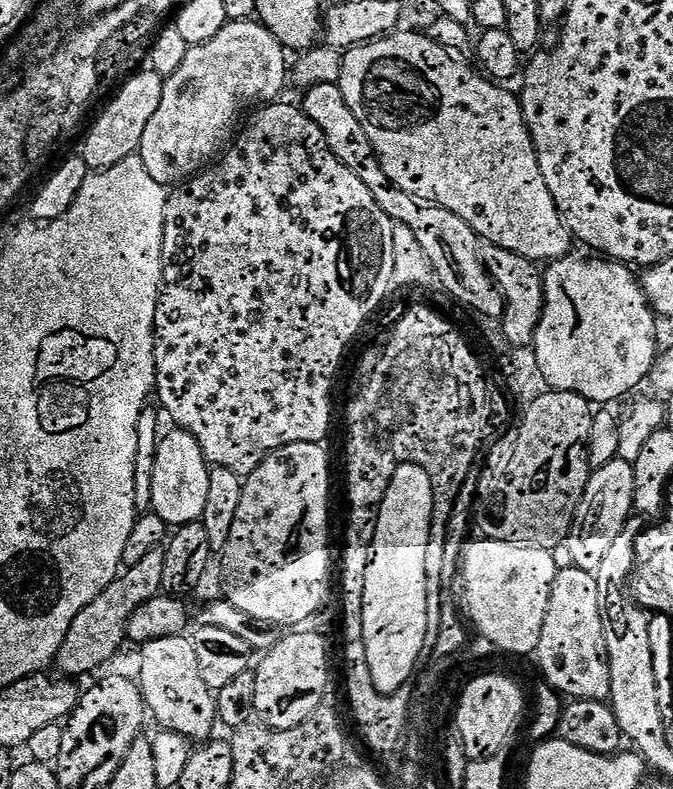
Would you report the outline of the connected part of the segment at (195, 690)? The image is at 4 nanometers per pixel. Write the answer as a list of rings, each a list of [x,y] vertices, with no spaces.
[[[184,634],[158,638],[143,644],[139,652],[138,683],[144,696],[144,707],[151,719],[153,716],[163,731],[184,736],[189,742],[207,741],[213,735],[212,723],[215,725],[218,720],[218,700],[214,692],[202,682],[193,641]]]

